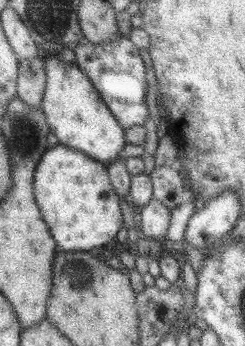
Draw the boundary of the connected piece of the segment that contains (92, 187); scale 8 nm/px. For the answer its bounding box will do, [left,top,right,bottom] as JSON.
[34,143,122,252]

